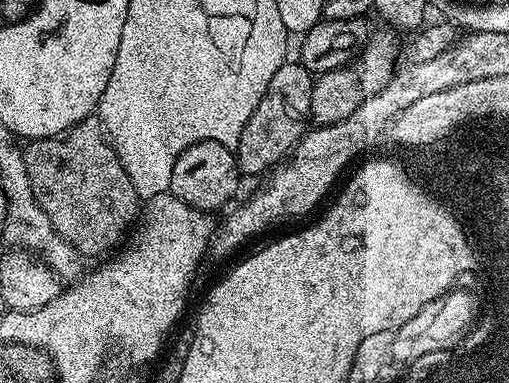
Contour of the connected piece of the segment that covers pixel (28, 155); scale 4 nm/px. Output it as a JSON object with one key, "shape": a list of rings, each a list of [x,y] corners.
{"shape":[[[89,117],[78,121],[78,125],[54,137],[31,140],[23,148],[23,153],[26,173],[30,177],[32,193],[37,199],[37,204],[46,213],[54,230],[81,256],[104,255],[112,250],[115,252],[125,242],[130,228],[137,222],[142,200],[130,177],[126,177],[126,169],[122,169],[122,161],[112,147],[99,118]]]}

